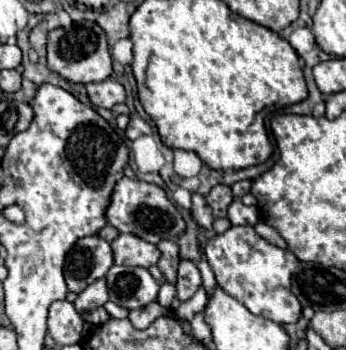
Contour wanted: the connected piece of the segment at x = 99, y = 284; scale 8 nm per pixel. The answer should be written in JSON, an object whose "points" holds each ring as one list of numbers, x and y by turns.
{"points":[[98,279,94,281,92,285,88,285,80,295,78,299,74,301,74,307,78,313,86,311,86,307,98,307,98,305,104,305,108,301,108,287,106,287,106,279]]}

